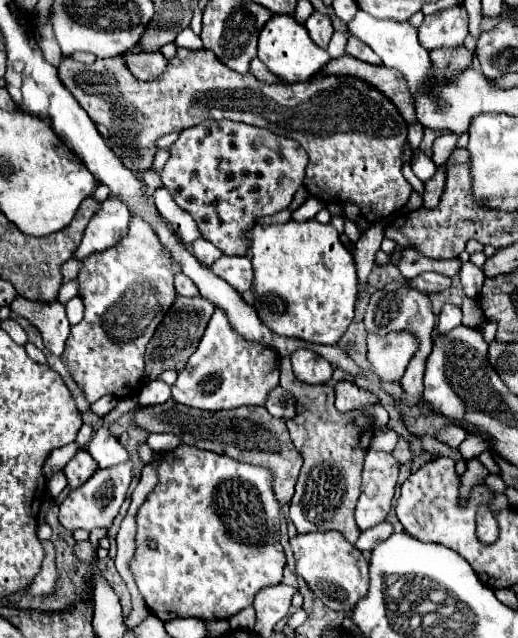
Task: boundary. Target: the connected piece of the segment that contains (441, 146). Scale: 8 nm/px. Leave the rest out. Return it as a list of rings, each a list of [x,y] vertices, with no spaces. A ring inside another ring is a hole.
[[[444,134],[438,137],[433,145],[432,160],[436,166],[443,165],[450,157],[450,154],[457,148],[459,136],[456,134]]]

